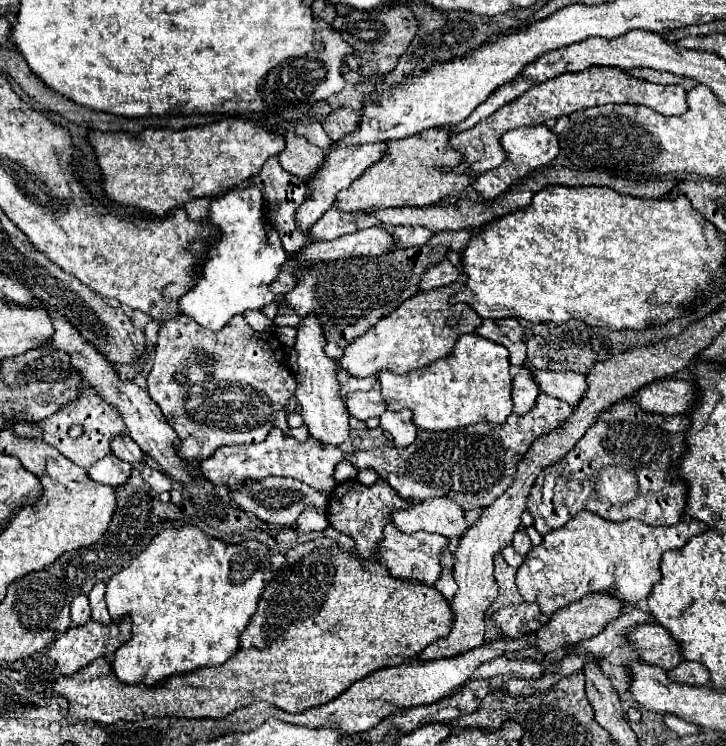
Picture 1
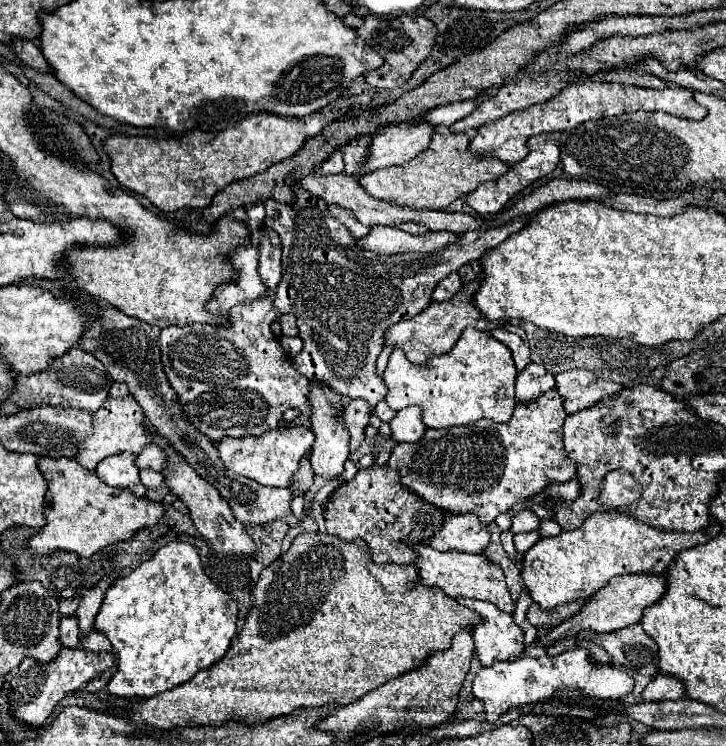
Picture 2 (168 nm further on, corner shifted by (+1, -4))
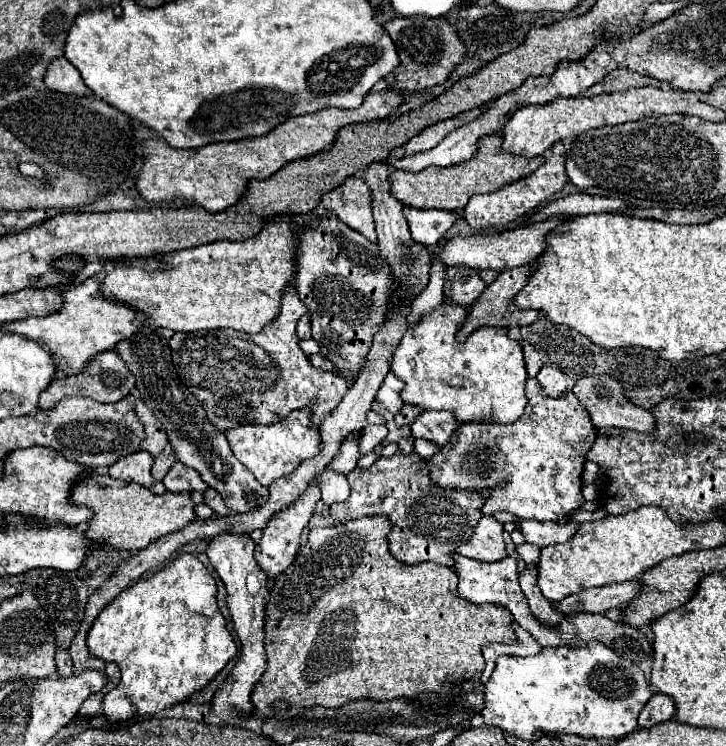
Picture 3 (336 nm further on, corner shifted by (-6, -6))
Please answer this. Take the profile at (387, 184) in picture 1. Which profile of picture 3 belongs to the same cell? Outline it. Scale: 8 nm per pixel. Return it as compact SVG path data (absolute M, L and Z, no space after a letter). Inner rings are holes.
M502 134L486 136L480 142L478 154L462 162L458 166L448 168L426 168L418 174L406 174L402 170L394 170L390 174L392 196L396 196L402 204L412 208L436 208L436 210L462 210L474 194L490 194L494 190L504 188L508 182L516 182L518 178L526 178L544 162L542 156L536 158L522 158L516 154L508 154L502 148Z

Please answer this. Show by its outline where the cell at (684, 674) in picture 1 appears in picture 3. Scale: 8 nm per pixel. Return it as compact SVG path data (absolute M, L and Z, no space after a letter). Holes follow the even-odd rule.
M654 694L650 702L644 706L638 726L640 728L652 728L656 724L662 724L674 716L674 700L664 694Z

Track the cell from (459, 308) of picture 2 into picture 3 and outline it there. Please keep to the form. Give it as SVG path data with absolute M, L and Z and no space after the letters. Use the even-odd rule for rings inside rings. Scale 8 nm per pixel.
M518 266L512 270L504 270L486 290L484 294L478 298L478 302L474 306L470 306L470 314L466 324L460 328L458 332L458 340L466 340L468 334L472 334L474 330L482 328L482 326L496 326L496 328L512 328L512 326L526 326L536 322L536 310L522 310L514 304L514 296L522 290L522 286L526 286L526 282L530 280L534 266Z

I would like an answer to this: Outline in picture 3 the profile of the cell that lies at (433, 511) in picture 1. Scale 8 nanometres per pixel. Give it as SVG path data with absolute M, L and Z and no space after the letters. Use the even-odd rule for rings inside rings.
M484 516L478 522L474 538L470 538L470 542L462 544L458 548L458 554L472 558L472 560L480 560L480 562L498 562L508 556L502 532L504 532L502 522L498 522L492 516Z

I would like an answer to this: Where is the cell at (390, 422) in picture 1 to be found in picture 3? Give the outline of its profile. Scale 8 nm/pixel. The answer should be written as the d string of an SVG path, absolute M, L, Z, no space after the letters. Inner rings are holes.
M428 410L412 422L412 436L414 438L426 438L426 440L432 440L440 446L444 446L456 430L458 430L458 420L450 412Z

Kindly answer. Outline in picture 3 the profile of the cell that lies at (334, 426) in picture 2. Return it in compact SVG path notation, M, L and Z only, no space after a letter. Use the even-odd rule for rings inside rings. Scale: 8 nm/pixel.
M330 470L322 474L322 502L326 506L334 502L344 502L350 496L350 486L346 482L346 476L332 474Z

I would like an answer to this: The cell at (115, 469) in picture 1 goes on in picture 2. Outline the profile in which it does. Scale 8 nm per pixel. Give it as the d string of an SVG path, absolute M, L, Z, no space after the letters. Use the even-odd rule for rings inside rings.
M123 452L109 456L107 460L101 460L95 468L95 474L113 488L125 488L133 492L135 496L145 496L145 486L139 480L139 470L133 464L135 454Z

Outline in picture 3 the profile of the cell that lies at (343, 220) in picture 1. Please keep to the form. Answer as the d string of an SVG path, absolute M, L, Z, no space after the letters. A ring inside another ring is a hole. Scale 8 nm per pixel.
M348 178L338 190L322 198L322 204L340 218L348 228L360 232L370 242L376 242L372 216L372 190L358 178Z

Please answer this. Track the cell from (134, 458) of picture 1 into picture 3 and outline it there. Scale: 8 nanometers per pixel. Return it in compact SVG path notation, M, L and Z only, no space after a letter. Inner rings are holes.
M176 462L166 478L162 480L164 486L170 490L170 492L186 492L186 490L198 490L198 492L206 492L208 484L200 478L200 474L194 470L194 468L188 468L184 466L182 462Z

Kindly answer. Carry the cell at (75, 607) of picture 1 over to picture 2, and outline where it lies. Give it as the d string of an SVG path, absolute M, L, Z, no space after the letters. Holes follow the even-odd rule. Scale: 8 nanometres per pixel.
M67 616L67 618L61 618L61 644L63 646L69 646L69 648L75 648L79 646L79 622L77 622L77 616Z

